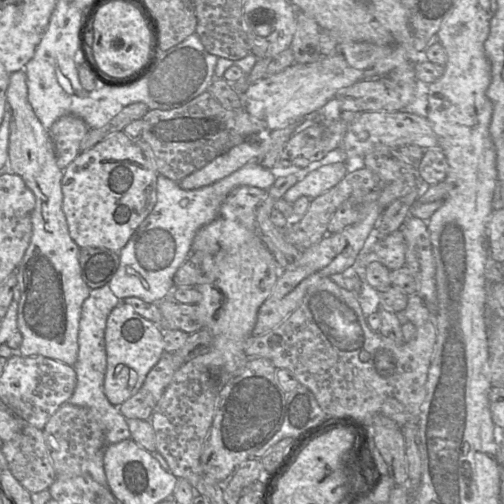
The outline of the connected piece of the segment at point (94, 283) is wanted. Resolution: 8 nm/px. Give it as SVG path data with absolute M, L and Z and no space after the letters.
M81 248L79 251L81 276L89 289L108 285L119 265L119 252L106 248Z

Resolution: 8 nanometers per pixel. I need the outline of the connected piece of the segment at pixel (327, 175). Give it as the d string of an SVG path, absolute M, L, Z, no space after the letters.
M343 162L323 165L289 188L282 198L290 204L301 196L313 199L335 186L346 173L346 164Z

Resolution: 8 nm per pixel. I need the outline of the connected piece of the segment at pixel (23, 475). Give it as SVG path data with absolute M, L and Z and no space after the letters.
M22 423L22 429L11 440L1 443L1 451L13 477L30 494L47 490L56 480L57 475L49 458L42 430Z

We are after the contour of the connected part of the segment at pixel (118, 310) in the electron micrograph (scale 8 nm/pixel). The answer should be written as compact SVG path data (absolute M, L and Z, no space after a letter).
M122 302L110 312L104 333L106 371L103 390L111 405L119 407L142 387L147 373L164 352L162 333L158 325Z

